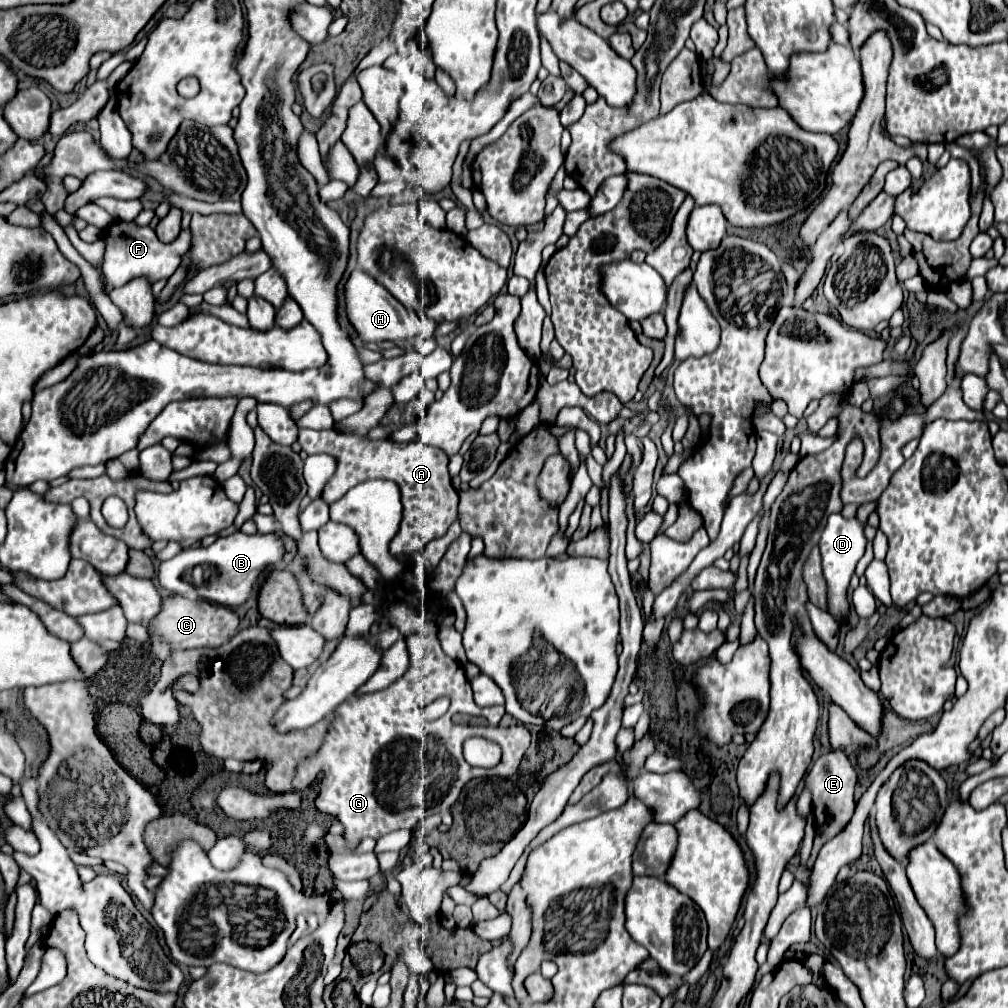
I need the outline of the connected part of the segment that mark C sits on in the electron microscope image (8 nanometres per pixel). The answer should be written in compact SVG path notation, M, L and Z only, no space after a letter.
M172 595L164 599L162 613L154 619L156 633L166 639L174 649L194 649L194 647L220 647L230 637L238 633L240 619L238 615L224 605L210 603L206 599L186 599L180 595Z

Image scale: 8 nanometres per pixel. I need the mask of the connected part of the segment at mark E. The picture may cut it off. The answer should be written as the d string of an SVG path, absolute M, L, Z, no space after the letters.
M830 751L830 753L824 753L820 759L814 761L814 765L806 777L806 785L812 789L812 805L816 811L816 823L824 829L824 837L814 841L814 849L812 849L812 855L808 859L808 867L812 867L820 847L828 841L828 835L842 831L854 813L854 807L856 807L854 805L856 769L844 751Z

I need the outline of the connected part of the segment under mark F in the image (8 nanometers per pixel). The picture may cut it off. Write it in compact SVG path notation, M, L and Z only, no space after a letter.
M114 221L104 233L104 237L108 247L102 263L102 273L108 289L124 287L126 283L130 283L130 279L136 279L136 277L144 277L148 283L168 279L178 269L182 257L190 249L190 231L182 231L176 241L166 245L156 237L154 229L136 227L134 223L126 223L126 221Z

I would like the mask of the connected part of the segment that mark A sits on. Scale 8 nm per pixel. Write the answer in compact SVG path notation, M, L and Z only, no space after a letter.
M300 429L298 443L308 455L328 453L338 459L338 469L322 491L326 503L334 503L348 489L368 479L388 479L400 487L404 511L398 535L394 535L394 539L390 541L390 553L394 557L412 555L420 551L428 541L446 535L450 525L458 519L458 493L452 487L448 473L448 457L442 449L428 447L420 441L412 443L394 443L388 439L366 441L356 435L340 435L336 431L312 431L312 429Z

